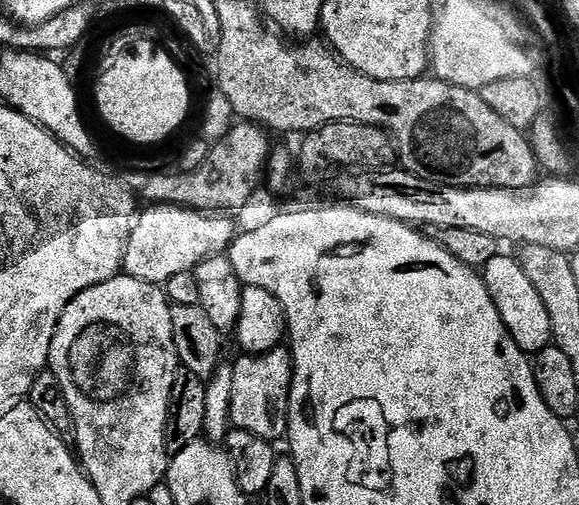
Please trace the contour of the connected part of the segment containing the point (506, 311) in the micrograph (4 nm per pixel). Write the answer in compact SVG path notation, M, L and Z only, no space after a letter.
M497 255L486 263L482 270L486 283L486 291L490 291L490 299L494 299L494 307L498 307L498 315L502 315L502 323L506 331L518 343L524 353L535 355L552 345L552 332L550 331L550 315L546 315L546 306L541 296L530 283L526 271L522 271L519 260L515 256L504 257Z

